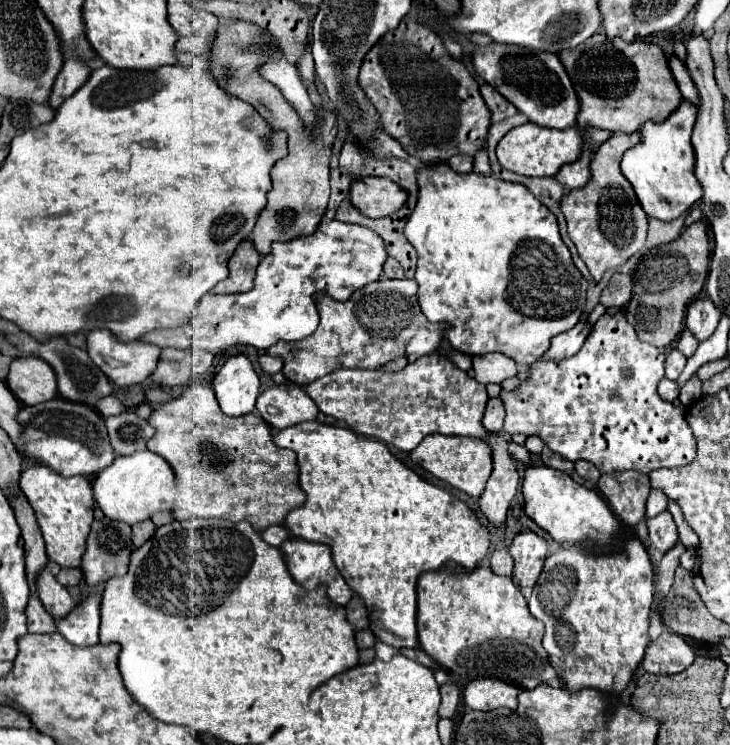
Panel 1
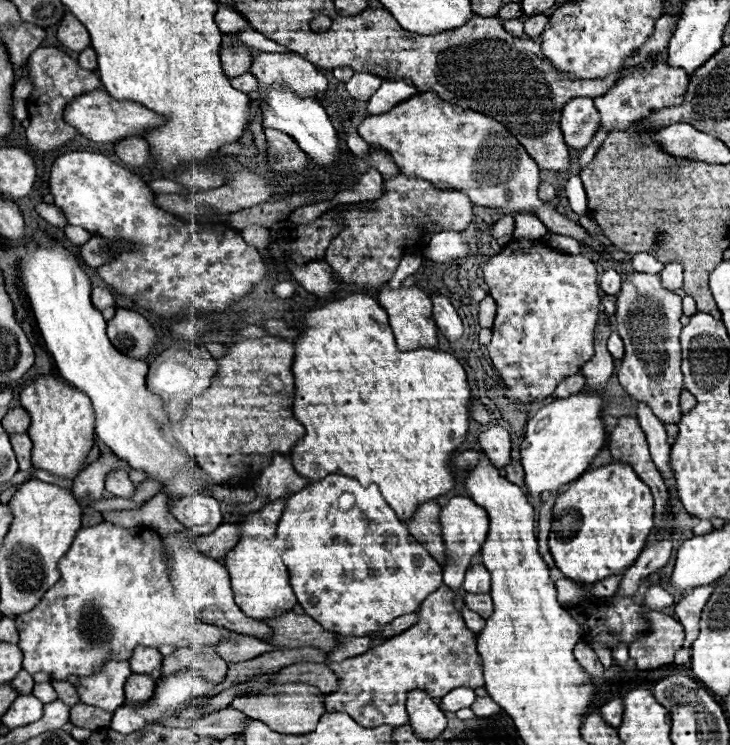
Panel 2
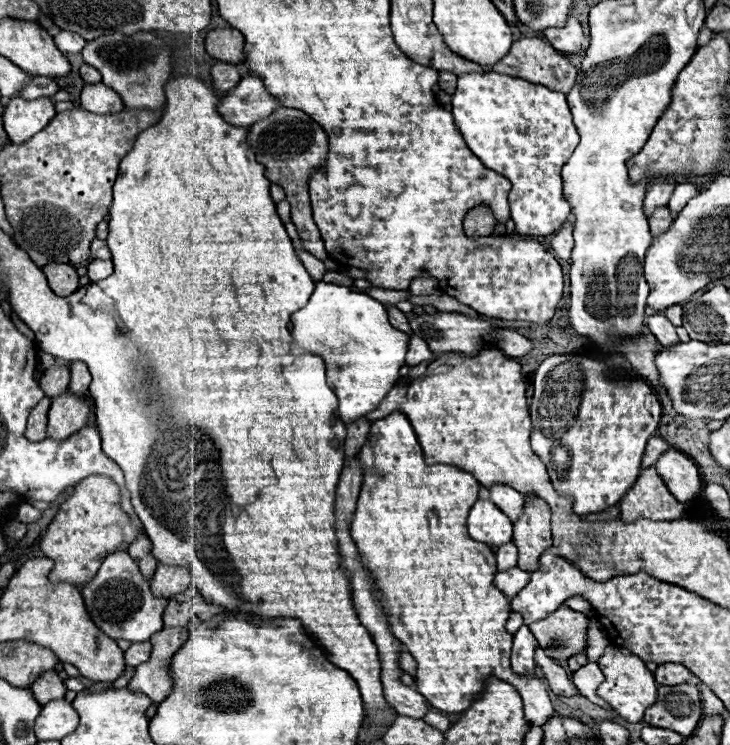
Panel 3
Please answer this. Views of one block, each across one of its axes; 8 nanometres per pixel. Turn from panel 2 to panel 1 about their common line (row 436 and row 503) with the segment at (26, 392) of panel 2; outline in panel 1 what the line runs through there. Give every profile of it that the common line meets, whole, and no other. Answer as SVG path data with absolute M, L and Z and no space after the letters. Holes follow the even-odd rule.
M30 466L20 476L20 488L36 512L38 524L42 528L42 536L46 540L48 560L56 562L60 568L80 568L80 560L86 550L86 538L90 534L90 524L94 520L94 496L92 496L90 480L84 476L60 476L46 466Z

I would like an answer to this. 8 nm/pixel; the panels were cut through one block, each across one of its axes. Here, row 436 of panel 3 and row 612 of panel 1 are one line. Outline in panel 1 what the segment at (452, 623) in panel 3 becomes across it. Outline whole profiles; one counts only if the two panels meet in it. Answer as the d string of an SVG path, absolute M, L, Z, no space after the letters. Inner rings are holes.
M316 420L290 426L274 436L274 442L282 448L290 448L298 456L298 482L306 492L306 502L294 508L286 516L286 526L294 536L324 542L334 552L334 564L362 600L368 610L370 630L384 644L402 648L420 648L416 632L416 580L422 572L440 570L446 562L454 562L458 568L470 572L490 548L490 534L472 514L472 510L452 496L412 472L400 460L392 456L386 444L356 436L350 428L328 426Z

